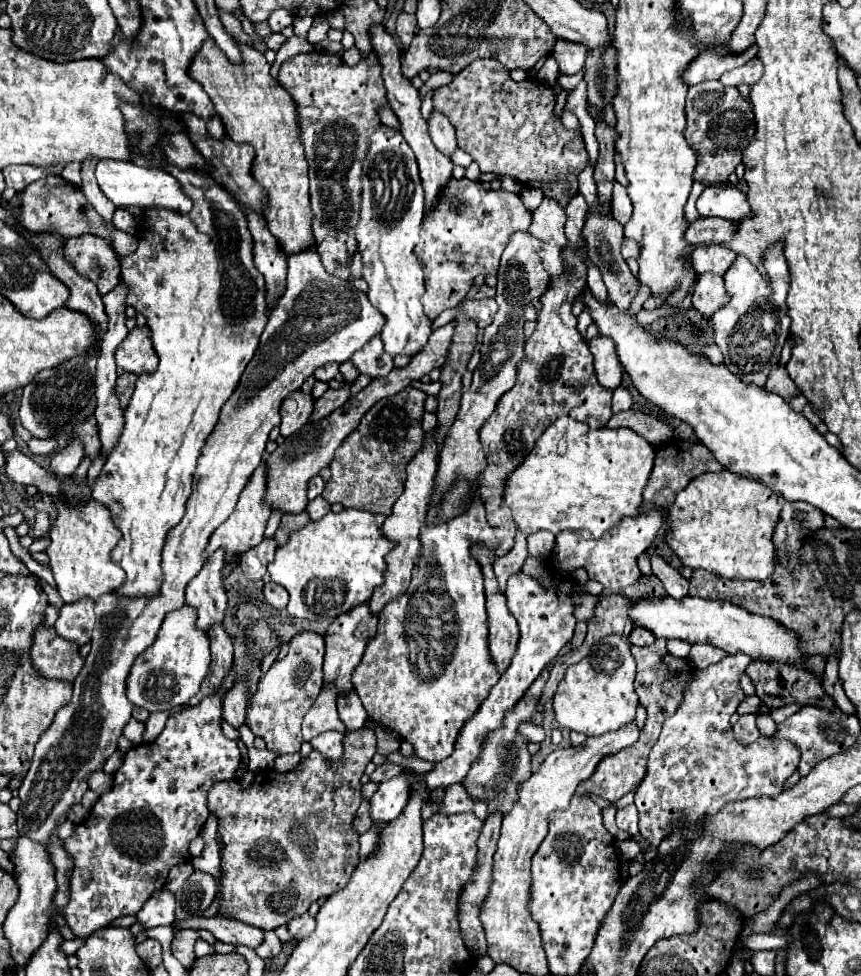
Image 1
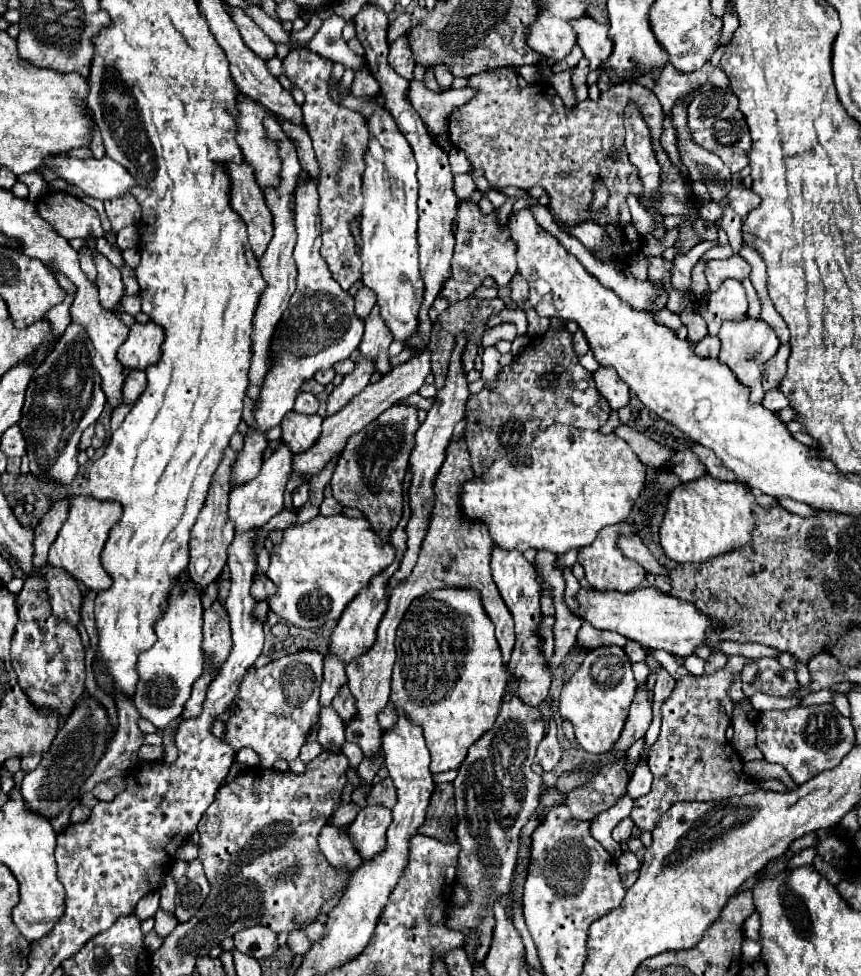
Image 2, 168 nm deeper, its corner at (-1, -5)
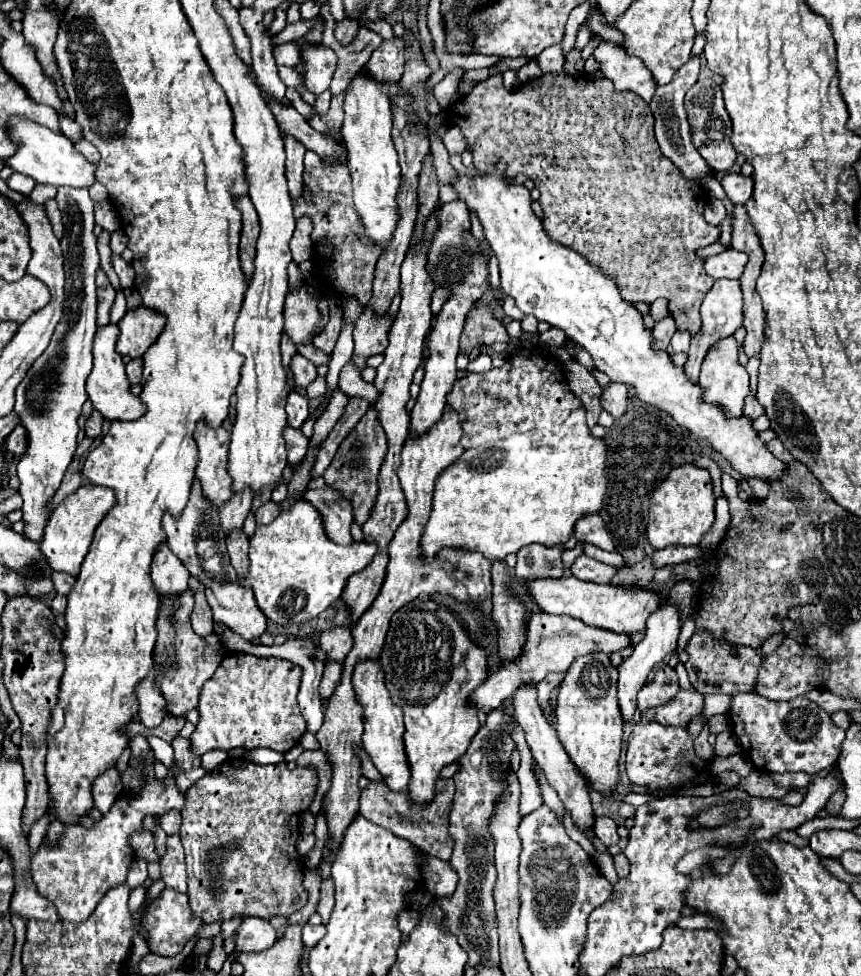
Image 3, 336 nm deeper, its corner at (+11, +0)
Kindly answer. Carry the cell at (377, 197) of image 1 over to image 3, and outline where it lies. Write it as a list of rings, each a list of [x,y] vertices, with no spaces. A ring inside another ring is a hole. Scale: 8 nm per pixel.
[[[363,68],[363,74],[355,76],[347,86],[341,134],[347,148],[347,168],[353,178],[355,210],[365,226],[365,236],[385,250],[399,222],[397,192],[401,186],[401,168],[391,140],[391,100],[377,90],[373,78],[365,72]]]

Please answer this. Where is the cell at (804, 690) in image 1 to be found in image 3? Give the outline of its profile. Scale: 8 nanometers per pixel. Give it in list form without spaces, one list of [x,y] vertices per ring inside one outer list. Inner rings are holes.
[[[697,630],[687,644],[687,654],[689,654],[689,660],[685,662],[685,668],[687,668],[689,680],[697,692],[701,692],[701,694],[755,692],[759,666],[763,664],[759,650],[747,648],[747,646],[733,646],[731,642],[713,642],[713,638],[709,638],[709,634],[703,634]]]

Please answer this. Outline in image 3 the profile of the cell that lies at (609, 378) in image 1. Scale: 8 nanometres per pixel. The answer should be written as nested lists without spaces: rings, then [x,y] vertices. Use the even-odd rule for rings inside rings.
[[[609,382],[601,392],[601,404],[603,410],[613,414],[615,418],[621,418],[621,414],[627,410],[627,386]]]

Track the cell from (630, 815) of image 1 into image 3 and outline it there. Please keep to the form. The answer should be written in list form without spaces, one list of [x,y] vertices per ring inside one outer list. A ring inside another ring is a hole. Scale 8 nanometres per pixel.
[[[601,816],[595,820],[593,824],[593,834],[605,844],[605,846],[611,846],[611,844],[617,844],[619,842],[619,834],[617,834],[617,822],[613,818],[607,818],[607,816]]]

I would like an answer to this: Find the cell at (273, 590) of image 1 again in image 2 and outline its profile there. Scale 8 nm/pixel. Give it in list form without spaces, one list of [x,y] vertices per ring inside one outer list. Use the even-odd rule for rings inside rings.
[[[257,571],[257,573],[255,573],[253,587],[251,587],[251,595],[259,601],[259,599],[267,599],[267,597],[273,595],[273,593],[275,593],[273,581],[271,581],[263,571]]]

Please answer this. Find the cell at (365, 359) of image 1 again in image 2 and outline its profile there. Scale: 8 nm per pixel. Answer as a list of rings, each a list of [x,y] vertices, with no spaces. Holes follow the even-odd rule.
[[[373,307],[371,315],[365,319],[365,333],[359,345],[359,351],[363,355],[371,355],[377,363],[379,373],[389,373],[389,345],[393,341],[393,335],[389,335],[389,327],[379,317],[377,307]]]

